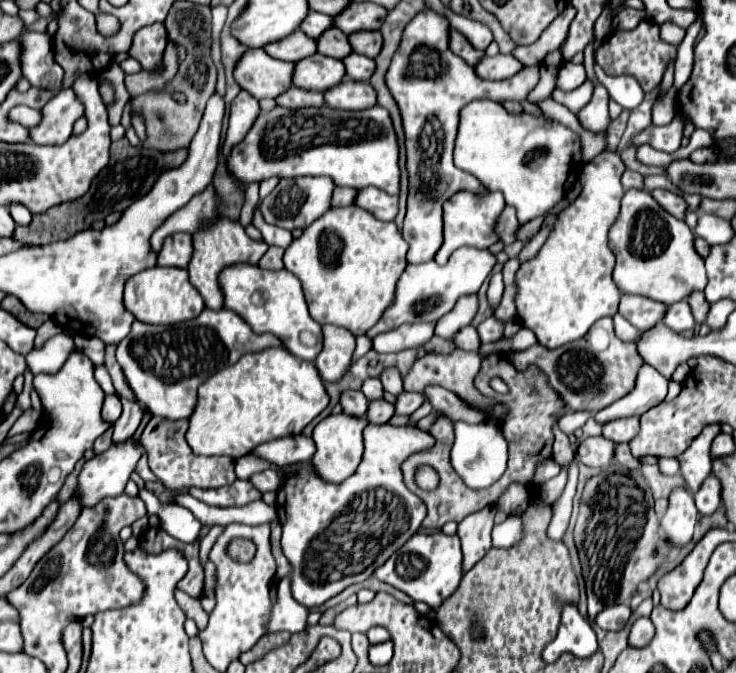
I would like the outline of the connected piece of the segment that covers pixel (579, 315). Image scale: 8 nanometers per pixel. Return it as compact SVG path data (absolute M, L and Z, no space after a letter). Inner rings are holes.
M606 149L588 161L580 173L580 197L558 213L536 257L524 261L516 271L516 319L548 349L580 339L600 317L612 317L618 311L620 289L612 281L614 255L608 247L608 229L620 211L622 173L624 163L614 151Z

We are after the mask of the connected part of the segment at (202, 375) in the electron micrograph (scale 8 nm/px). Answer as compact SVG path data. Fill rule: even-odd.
M204 309L198 317L176 325L148 325L134 321L126 339L118 343L116 361L136 399L152 411L152 415L168 419L188 419L196 405L196 389L210 375L236 363L246 353L282 347L276 335L256 335L234 311Z

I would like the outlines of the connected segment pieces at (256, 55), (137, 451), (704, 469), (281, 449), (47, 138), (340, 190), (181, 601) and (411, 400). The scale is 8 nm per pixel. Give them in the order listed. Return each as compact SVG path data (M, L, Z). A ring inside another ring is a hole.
M248 49L234 67L236 83L256 99L276 99L292 85L294 63L266 55L262 49Z
M128 437L128 443L114 443L104 455L86 461L86 465L80 473L80 479L78 479L78 493L82 495L82 507L92 507L104 497L116 497L116 495L124 493L130 473L136 469L136 463L144 453L146 451L144 451L144 445L140 443L140 439L136 441L134 437Z
M708 425L704 431L692 441L688 451L684 455L678 455L680 461L680 473L690 489L690 493L696 493L702 481L712 473L712 457L710 457L710 445L712 439L720 433L720 425Z
M300 433L300 435L288 435L284 439L272 439L268 443L262 443L252 453L276 465L292 465L300 461L310 461L314 451L316 451L314 441L304 433Z
M66 89L44 105L42 123L30 129L30 137L38 145L62 145L68 141L76 119L80 119L82 115L82 101L74 93L74 89Z
M336 187L334 193L332 193L332 203L330 203L330 207L336 209L336 207L352 205L352 203L354 203L354 197L356 197L356 189L350 189L350 187Z
M180 589L174 591L174 597L176 597L176 603L182 607L182 611L186 613L186 617L188 619L194 619L196 625L198 625L198 629L202 631L206 627L206 623L208 623L208 613L204 613L200 601L194 599L194 597L190 597L190 595L186 595Z
M402 391L398 397L396 397L396 403L394 403L394 413L396 415L412 415L420 405L422 405L422 395L420 393L410 393L410 391Z

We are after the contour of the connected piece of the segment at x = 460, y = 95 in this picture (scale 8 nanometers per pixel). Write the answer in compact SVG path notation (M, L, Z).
M426 9L414 15L414 19L408 23L386 73L388 91L392 91L392 97L400 107L406 145L406 169L410 185L402 235L410 245L408 263L432 261L436 251L444 243L442 203L446 199L450 199L458 191L484 191L474 175L460 171L452 163L460 109L474 99L492 99L498 103L504 99L522 101L536 87L538 79L538 66L525 66L510 79L484 81L476 75L474 67L468 67L464 59L450 51L446 17Z

